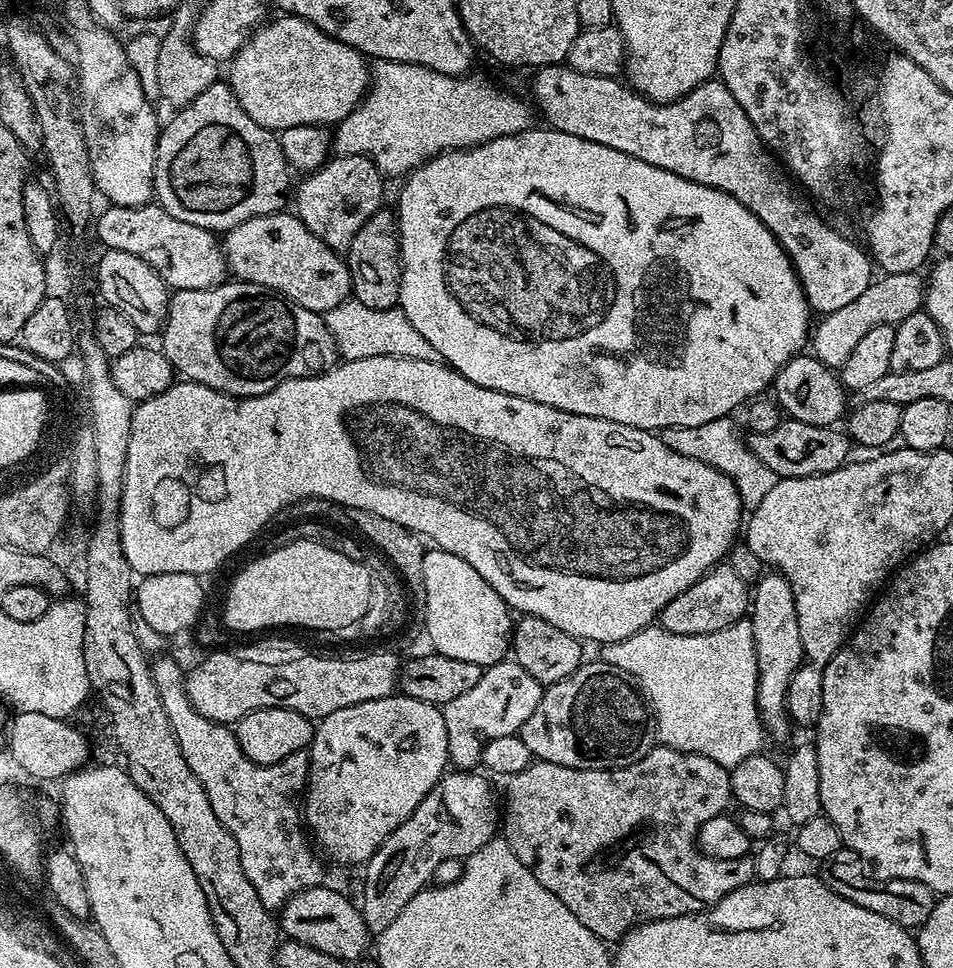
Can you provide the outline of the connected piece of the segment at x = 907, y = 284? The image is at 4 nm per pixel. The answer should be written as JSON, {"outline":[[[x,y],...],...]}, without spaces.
{"outline":[[[907,272],[906,274],[887,273],[866,288],[854,298],[849,305],[839,310],[825,313],[816,327],[813,327],[810,336],[810,348],[813,356],[824,365],[839,368],[850,356],[850,351],[857,346],[859,339],[872,330],[875,325],[891,324],[893,326],[904,321],[916,312],[921,311],[924,303],[926,282],[920,272]]]}

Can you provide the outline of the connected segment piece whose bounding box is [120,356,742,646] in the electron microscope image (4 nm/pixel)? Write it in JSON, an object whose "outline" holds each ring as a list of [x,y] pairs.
{"outline":[[[398,356],[368,357],[361,360],[345,359],[343,362],[337,363],[336,367],[329,372],[320,372],[317,376],[303,376],[297,380],[283,380],[281,384],[274,386],[274,390],[261,396],[232,396],[229,392],[219,392],[205,384],[195,384],[193,380],[181,379],[179,382],[172,383],[166,390],[162,390],[162,394],[152,396],[149,400],[139,401],[135,405],[132,413],[132,425],[130,426],[130,442],[126,450],[124,489],[120,499],[120,541],[122,542],[122,554],[126,554],[126,562],[130,562],[132,571],[137,577],[143,578],[154,574],[190,574],[191,576],[203,577],[204,572],[214,571],[219,564],[226,563],[239,548],[246,547],[263,530],[264,524],[270,523],[287,504],[296,504],[299,500],[310,499],[311,496],[317,496],[320,500],[333,500],[334,503],[341,504],[345,510],[357,508],[358,510],[366,510],[370,514],[382,514],[382,518],[390,518],[390,522],[398,522],[398,526],[406,526],[410,531],[419,534],[435,547],[444,548],[450,554],[458,554],[458,558],[470,562],[470,566],[474,566],[474,570],[478,570],[478,574],[482,574],[482,578],[486,578],[486,582],[490,582],[490,586],[494,586],[494,590],[507,602],[509,609],[520,614],[546,618],[546,622],[550,622],[550,626],[558,626],[558,630],[566,630],[566,634],[576,637],[581,642],[593,640],[597,646],[625,640],[630,638],[630,634],[638,634],[643,628],[649,627],[659,617],[660,611],[670,602],[674,602],[674,598],[678,598],[678,594],[682,594],[682,590],[694,586],[694,582],[698,582],[698,578],[702,578],[702,574],[709,572],[715,564],[721,563],[729,555],[733,545],[738,540],[736,531],[739,528],[741,531],[742,528],[740,491],[734,486],[731,478],[724,476],[714,466],[706,466],[694,458],[674,454],[660,441],[659,435],[634,426],[622,426],[618,422],[610,422],[606,418],[590,418],[582,414],[570,414],[558,410],[554,406],[546,406],[542,402],[534,402],[521,396],[502,394],[498,390],[478,386],[443,362],[420,361],[414,357]]]}

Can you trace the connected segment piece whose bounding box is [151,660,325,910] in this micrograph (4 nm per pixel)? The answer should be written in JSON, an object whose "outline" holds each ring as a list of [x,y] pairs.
{"outline":[[[160,660],[157,664],[155,661],[151,669],[154,682],[160,687],[162,706],[178,738],[182,758],[186,758],[186,766],[190,766],[198,782],[202,782],[206,790],[206,798],[210,798],[210,806],[214,806],[214,814],[218,814],[218,822],[222,822],[226,830],[230,830],[234,842],[238,842],[242,870],[246,870],[246,878],[250,878],[254,890],[258,890],[258,898],[262,906],[266,906],[269,910],[279,910],[296,892],[321,887],[325,883],[325,861],[318,855],[302,823],[302,797],[308,787],[307,751],[290,754],[277,764],[250,762],[242,754],[242,746],[238,746],[238,738],[229,725],[208,720],[194,710],[184,689],[186,672],[183,667],[180,669],[178,661]]]}

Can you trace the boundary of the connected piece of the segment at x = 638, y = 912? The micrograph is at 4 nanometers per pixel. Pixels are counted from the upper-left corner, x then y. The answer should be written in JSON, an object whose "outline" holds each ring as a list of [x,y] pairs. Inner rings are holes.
{"outline":[[[657,746],[648,751],[646,758],[638,758],[638,762],[625,768],[571,768],[558,766],[554,762],[536,760],[528,764],[526,770],[518,770],[518,774],[507,777],[508,789],[505,790],[504,796],[502,792],[503,839],[507,840],[510,850],[514,850],[518,862],[525,864],[529,872],[534,874],[534,878],[538,878],[538,882],[542,882],[542,886],[546,886],[550,894],[557,896],[562,906],[566,906],[566,910],[570,910],[570,914],[574,914],[574,918],[578,918],[578,922],[582,922],[586,930],[590,930],[602,941],[618,942],[629,928],[635,928],[645,920],[693,916],[696,912],[704,912],[709,906],[726,898],[726,894],[756,880],[751,855],[729,860],[715,860],[704,855],[693,840],[680,840],[680,836],[668,836],[668,820],[664,820],[664,816],[668,816],[668,808],[672,808],[672,804],[680,804],[680,800],[676,800],[676,780],[672,780],[672,784],[664,784],[664,760],[684,760],[684,752]]]}

